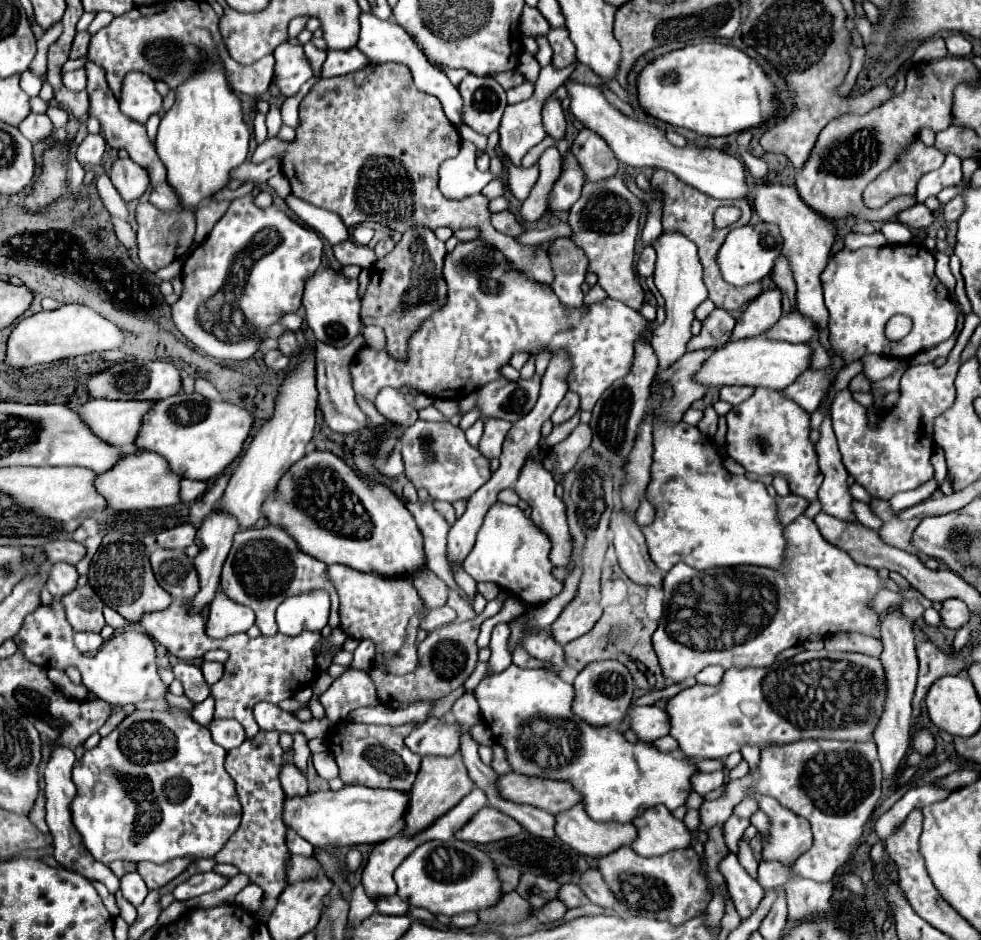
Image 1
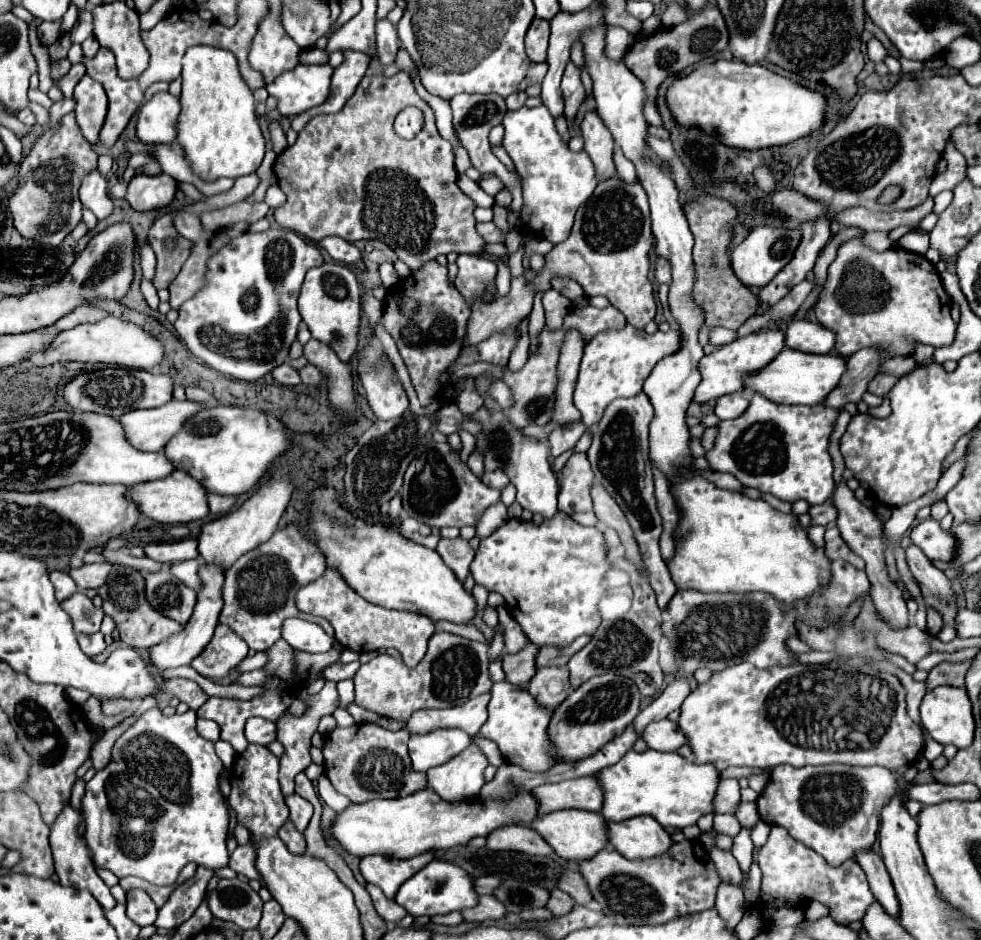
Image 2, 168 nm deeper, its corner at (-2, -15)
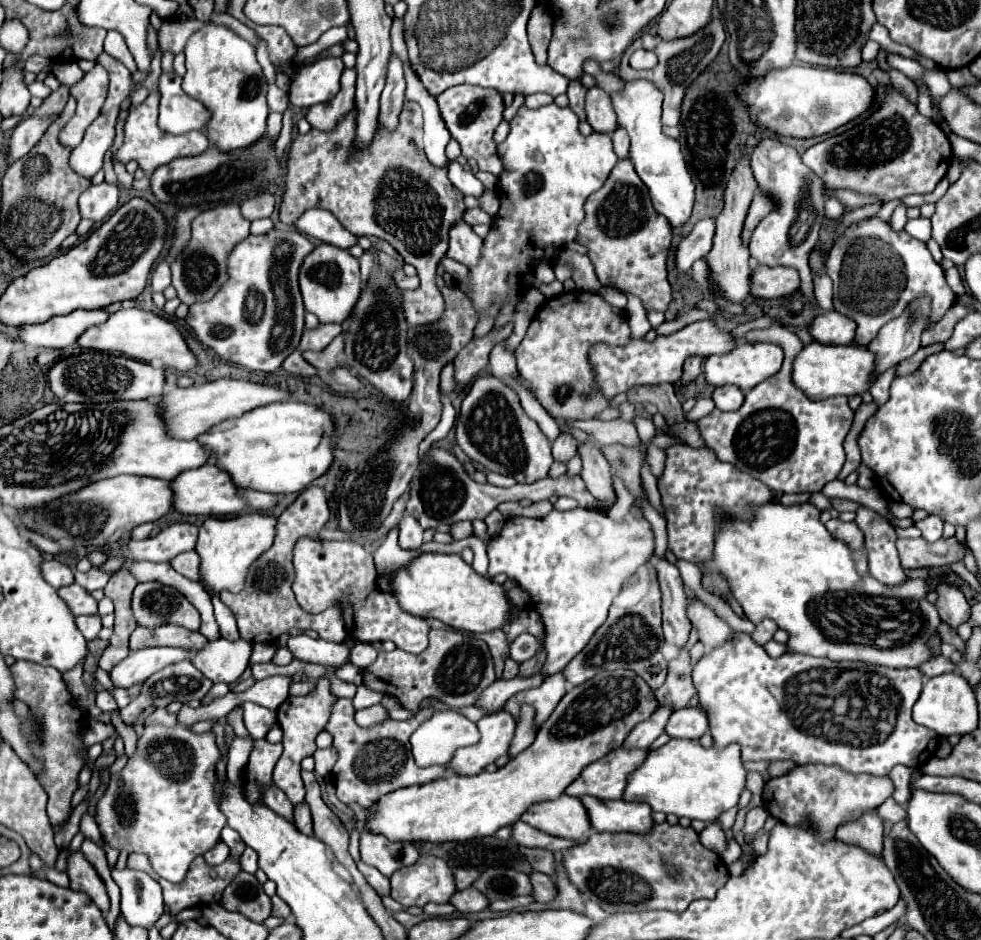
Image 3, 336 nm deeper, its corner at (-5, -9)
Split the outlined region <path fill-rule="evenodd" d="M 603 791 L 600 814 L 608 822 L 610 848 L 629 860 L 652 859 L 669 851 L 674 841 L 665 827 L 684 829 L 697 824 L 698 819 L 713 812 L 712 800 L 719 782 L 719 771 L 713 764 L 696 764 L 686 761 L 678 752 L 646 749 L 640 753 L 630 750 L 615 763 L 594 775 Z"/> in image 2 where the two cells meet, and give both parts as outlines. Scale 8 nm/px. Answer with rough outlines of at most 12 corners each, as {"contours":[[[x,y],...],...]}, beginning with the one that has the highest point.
{"contours":[[[630,750],[594,775],[600,814],[684,829],[713,812],[713,764]],[[646,815],[608,822],[610,848],[629,860],[674,844]]]}

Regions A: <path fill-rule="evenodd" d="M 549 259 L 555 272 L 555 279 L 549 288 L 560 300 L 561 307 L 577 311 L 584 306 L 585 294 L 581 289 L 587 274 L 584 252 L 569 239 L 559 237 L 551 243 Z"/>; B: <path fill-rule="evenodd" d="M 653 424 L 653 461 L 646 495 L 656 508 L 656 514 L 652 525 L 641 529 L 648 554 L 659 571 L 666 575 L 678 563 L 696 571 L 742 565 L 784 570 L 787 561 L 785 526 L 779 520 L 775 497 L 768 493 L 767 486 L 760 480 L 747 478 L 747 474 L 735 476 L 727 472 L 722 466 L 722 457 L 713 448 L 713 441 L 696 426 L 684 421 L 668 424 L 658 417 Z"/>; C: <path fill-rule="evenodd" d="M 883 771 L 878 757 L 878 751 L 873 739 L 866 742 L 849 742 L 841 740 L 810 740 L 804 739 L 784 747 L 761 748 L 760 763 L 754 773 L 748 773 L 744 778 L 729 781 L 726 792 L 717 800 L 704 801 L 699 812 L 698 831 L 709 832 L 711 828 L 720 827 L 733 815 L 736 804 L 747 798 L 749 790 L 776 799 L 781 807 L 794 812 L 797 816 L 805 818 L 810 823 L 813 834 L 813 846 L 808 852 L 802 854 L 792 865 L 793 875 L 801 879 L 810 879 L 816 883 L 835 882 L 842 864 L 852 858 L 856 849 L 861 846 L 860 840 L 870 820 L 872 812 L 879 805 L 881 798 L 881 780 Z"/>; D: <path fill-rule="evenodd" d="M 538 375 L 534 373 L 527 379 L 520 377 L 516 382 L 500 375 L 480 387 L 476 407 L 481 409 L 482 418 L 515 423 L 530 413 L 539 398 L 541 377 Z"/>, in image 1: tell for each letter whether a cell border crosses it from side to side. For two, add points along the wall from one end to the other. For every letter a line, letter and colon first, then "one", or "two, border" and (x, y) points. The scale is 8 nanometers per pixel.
A: one
B: one
C: one
D: one

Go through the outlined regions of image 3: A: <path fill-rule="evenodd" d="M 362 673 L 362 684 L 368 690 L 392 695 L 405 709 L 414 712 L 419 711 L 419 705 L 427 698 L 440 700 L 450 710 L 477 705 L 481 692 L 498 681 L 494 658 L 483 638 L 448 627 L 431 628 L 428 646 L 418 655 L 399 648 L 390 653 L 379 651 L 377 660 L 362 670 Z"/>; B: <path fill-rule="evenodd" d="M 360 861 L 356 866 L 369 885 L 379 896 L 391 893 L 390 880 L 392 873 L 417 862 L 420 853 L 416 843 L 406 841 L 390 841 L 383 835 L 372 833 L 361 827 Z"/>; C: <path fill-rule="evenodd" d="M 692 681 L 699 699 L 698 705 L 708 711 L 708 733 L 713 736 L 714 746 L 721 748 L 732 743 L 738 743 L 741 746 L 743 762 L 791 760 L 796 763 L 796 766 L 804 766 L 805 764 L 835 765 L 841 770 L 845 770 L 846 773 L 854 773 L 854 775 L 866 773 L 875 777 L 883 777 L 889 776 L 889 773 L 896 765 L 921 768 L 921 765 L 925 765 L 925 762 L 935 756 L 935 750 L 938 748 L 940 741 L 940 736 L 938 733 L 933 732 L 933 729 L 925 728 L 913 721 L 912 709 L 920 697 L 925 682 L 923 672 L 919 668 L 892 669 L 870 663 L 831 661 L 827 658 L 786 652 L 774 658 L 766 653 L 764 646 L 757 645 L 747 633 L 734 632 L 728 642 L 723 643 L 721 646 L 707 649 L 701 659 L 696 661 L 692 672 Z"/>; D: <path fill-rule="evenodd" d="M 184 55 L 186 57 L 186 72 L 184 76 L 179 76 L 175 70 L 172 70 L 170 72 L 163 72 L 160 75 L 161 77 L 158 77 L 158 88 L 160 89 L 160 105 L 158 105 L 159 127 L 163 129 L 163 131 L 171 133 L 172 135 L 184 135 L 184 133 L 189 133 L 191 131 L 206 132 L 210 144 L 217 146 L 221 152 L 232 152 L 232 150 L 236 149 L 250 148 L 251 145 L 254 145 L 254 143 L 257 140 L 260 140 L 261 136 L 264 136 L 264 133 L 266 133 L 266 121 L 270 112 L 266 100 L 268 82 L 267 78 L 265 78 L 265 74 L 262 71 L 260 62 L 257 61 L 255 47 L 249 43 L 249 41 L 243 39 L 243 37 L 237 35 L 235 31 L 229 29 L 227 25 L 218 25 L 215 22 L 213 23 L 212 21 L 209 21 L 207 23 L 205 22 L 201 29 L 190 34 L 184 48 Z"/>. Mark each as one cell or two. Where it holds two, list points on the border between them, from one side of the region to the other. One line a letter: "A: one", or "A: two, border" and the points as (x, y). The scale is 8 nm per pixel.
A: one
B: two, border (361, 860), (374, 866), (387, 877)
C: one
D: two, border (182, 76), (181, 87), (190, 96), (196, 98), (210, 113), (206, 131)

